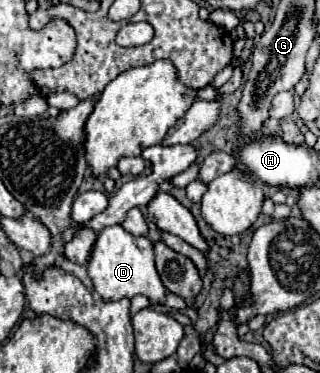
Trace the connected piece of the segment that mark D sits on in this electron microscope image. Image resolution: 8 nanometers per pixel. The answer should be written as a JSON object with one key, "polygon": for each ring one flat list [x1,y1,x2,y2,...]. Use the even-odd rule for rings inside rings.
{"polygon":[[120,225,106,227,92,249,88,261,88,275,94,283,94,291,104,301,118,301,122,297,132,299,134,295,144,295,152,305,162,305,166,301,166,287,160,281,160,275,154,267,152,241,148,237,132,237]]}

